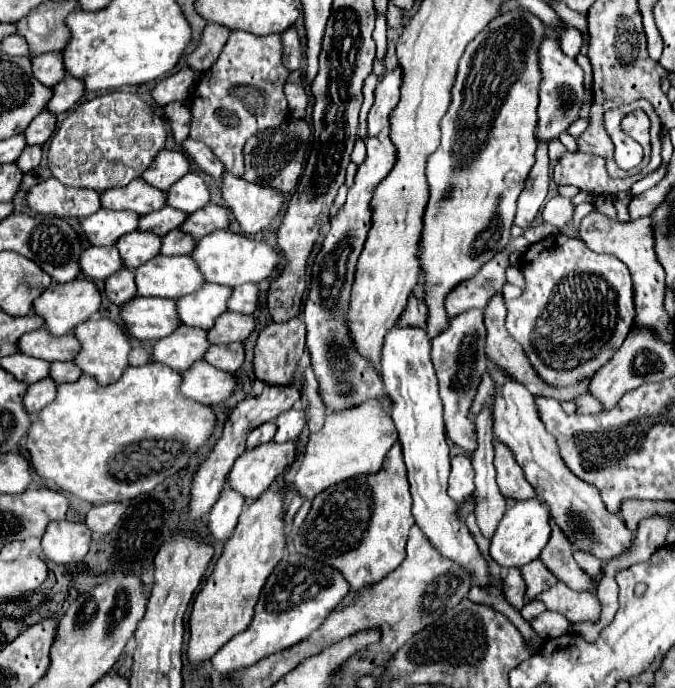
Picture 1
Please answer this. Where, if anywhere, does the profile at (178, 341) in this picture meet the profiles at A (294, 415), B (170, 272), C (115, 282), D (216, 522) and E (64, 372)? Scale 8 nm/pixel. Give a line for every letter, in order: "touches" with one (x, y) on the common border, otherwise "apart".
A: apart
B: apart
C: apart
D: apart
E: apart

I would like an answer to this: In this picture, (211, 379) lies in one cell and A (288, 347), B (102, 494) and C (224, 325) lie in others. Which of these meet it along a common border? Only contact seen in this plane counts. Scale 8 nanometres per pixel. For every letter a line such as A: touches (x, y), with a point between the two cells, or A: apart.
A: apart
B: touches (190, 397)
C: apart

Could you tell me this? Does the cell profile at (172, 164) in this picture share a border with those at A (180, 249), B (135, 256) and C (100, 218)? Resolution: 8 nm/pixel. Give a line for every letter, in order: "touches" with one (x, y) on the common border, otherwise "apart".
A: apart
B: apart
C: apart

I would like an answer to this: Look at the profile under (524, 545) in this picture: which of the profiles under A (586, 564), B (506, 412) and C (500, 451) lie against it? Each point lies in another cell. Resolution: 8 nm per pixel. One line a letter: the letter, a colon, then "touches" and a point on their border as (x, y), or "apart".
A: apart
B: touches (547, 505)
C: touches (524, 499)

